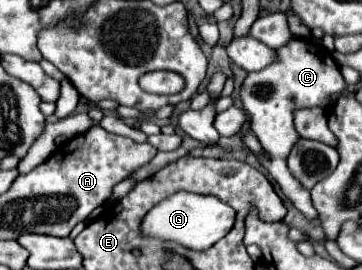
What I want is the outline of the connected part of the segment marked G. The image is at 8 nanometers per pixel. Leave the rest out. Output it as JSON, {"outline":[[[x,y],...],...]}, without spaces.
{"outline":[[[179,191],[173,193],[171,197],[165,197],[163,201],[159,201],[159,205],[153,205],[149,213],[145,213],[141,221],[141,233],[161,241],[177,243],[189,251],[207,251],[211,249],[211,245],[215,245],[231,231],[233,221],[235,211],[217,197]]]}

